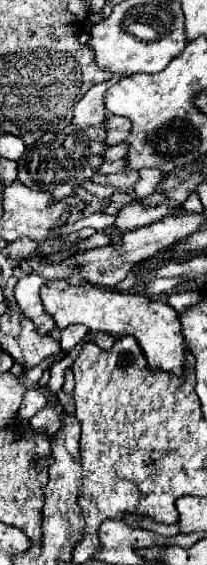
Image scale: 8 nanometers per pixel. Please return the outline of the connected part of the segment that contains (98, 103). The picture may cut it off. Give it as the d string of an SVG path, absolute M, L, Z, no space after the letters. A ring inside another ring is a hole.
M114 74L114 78L110 78L108 82L102 82L102 84L96 84L92 86L84 98L76 104L74 108L74 126L78 128L86 128L86 126L92 126L92 124L100 124L102 118L106 118L106 110L104 110L104 92L116 84L120 80L120 74Z

